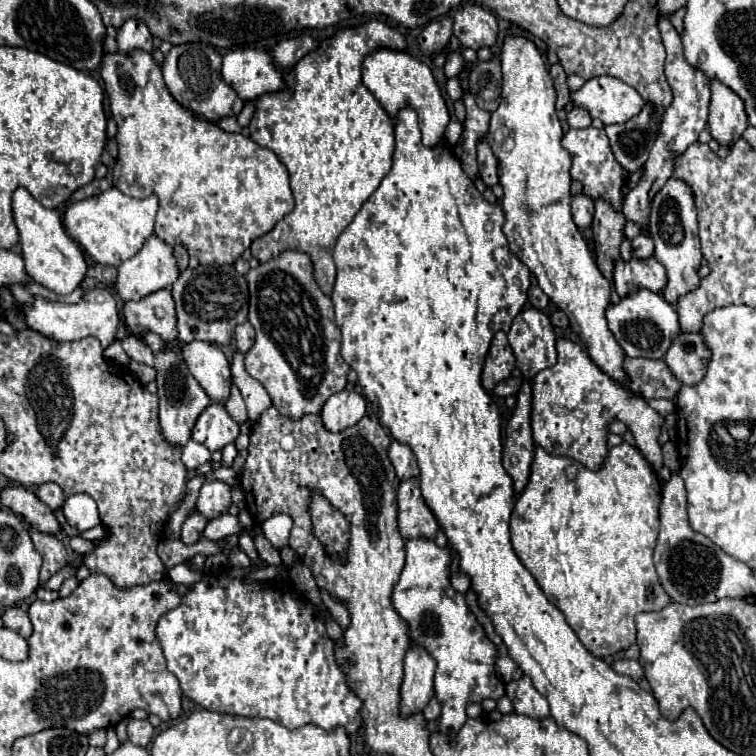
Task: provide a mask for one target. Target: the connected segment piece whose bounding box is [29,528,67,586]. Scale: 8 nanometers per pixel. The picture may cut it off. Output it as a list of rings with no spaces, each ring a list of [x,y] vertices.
[[[29,530],[31,540],[35,544],[35,550],[41,554],[43,558],[43,566],[41,566],[41,576],[39,576],[39,584],[43,586],[55,572],[59,572],[65,564],[67,564],[67,550],[61,544],[59,538],[55,536],[47,536],[41,534],[37,530]]]

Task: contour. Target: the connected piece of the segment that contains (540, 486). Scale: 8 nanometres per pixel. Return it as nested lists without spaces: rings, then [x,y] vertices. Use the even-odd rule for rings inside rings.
[[[621,442],[619,446],[609,448],[603,464],[599,470],[589,470],[587,466],[583,466],[581,462],[569,458],[569,456],[553,456],[549,452],[545,452],[541,446],[535,446],[535,460],[531,466],[531,478],[529,484],[525,486],[523,494],[519,496],[513,514],[511,514],[511,542],[513,542],[513,550],[519,556],[519,560],[523,562],[523,566],[533,574],[533,578],[537,580],[537,584],[541,586],[541,590],[545,592],[545,596],[565,614],[567,624],[575,630],[575,634],[579,636],[579,640],[583,642],[583,646],[595,654],[597,658],[607,658],[615,652],[627,650],[631,644],[635,644],[635,614],[639,612],[649,612],[649,610],[661,610],[665,608],[671,598],[667,596],[665,588],[659,582],[659,576],[655,572],[653,566],[653,548],[657,544],[657,532],[659,532],[659,504],[661,504],[661,482],[657,478],[657,472],[651,468],[651,464],[641,456],[641,452],[627,444]],[[649,588],[655,592],[655,600],[647,598]]]

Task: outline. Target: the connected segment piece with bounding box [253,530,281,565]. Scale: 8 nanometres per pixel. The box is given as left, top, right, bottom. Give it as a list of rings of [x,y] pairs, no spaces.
[[[261,530],[253,538],[256,550],[264,561],[269,565],[279,565],[281,564],[280,551],[273,548],[270,542],[264,537]]]

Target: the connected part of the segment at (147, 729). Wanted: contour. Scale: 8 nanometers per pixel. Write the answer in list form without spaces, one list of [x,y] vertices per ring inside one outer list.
[[[129,720],[127,724],[127,732],[129,732],[129,740],[137,746],[147,746],[153,738],[153,726],[149,724],[149,720]]]

